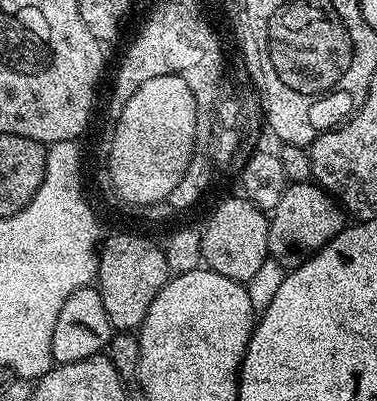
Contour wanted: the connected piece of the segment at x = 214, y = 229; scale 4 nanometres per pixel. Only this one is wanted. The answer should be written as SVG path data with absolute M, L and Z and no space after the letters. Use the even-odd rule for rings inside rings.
M230 201L230 204L223 205L206 231L205 268L224 275L224 279L243 283L250 281L252 275L256 275L256 271L260 271L260 263L264 263L268 259L269 230L269 216L266 213L258 216L257 210L250 208L246 202Z

